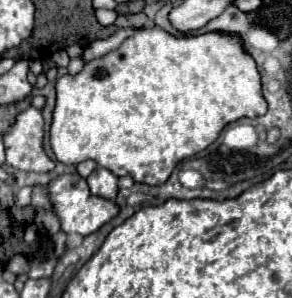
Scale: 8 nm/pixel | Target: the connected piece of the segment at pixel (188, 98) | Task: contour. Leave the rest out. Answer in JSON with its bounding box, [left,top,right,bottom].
[49,26,267,186]

